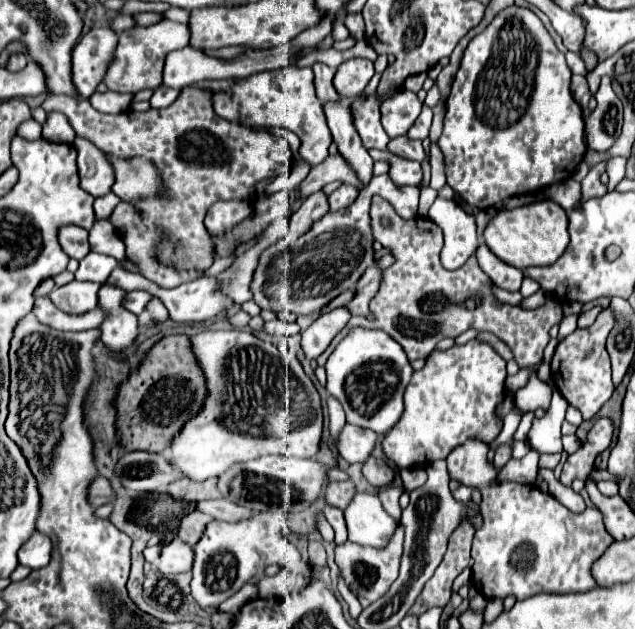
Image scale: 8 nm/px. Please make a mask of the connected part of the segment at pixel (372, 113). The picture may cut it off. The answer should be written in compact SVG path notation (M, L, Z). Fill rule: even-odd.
M376 95L364 99L354 99L352 109L356 115L356 129L360 131L360 138L364 147L369 150L372 148L386 150L390 137L386 135L382 123L380 123L380 103Z

